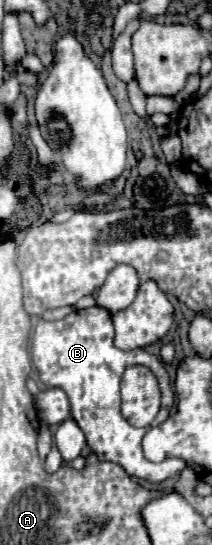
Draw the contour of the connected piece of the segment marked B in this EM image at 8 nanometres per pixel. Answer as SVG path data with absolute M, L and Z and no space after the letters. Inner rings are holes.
M94 305L70 313L60 321L40 321L32 335L32 361L38 369L40 381L46 387L60 387L68 393L72 417L86 433L88 447L106 461L114 461L126 469L128 475L136 475L150 483L160 483L169 477L178 475L186 465L180 459L164 459L162 463L148 461L142 453L144 429L132 427L120 413L120 379L124 369L132 365L148 367L158 379L160 388L166 388L166 405L172 405L172 393L169 375L162 361L144 349L140 351L122 351L114 347L114 325L112 315Z

